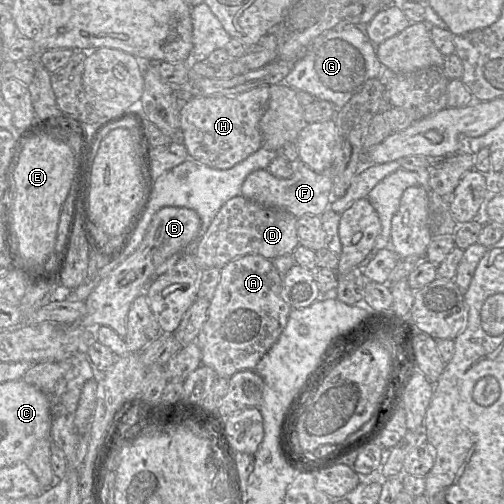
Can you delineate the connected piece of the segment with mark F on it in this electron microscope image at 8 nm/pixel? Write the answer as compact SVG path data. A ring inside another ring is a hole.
M298 160L293 163L293 174L287 179L273 176L268 169L253 171L243 182L241 193L262 206L282 209L299 218L305 214L320 216L332 202L332 187L331 174L317 173Z

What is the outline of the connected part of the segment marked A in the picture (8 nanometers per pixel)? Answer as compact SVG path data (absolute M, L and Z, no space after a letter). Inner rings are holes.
M245 255L221 269L220 281L208 309L208 317L196 342L202 351L202 364L212 368L218 377L230 378L238 371L255 369L263 355L284 330L291 306L282 298L283 276L272 260L261 255Z

